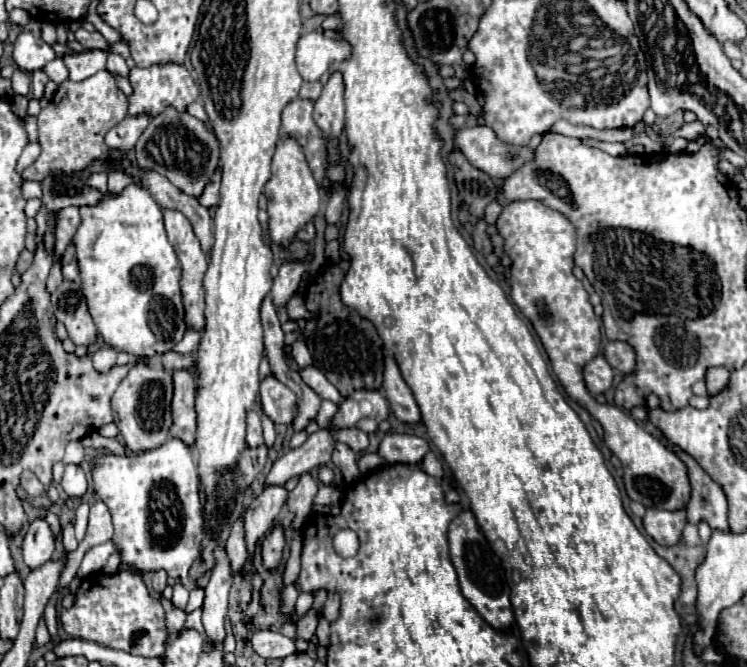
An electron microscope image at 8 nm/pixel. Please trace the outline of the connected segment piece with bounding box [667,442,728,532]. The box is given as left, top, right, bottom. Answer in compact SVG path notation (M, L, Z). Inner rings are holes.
M671 442L667 444L667 448L675 452L687 466L689 482L693 484L691 500L687 504L687 520L691 524L705 520L711 526L711 530L727 532L728 504L722 489L701 470L701 466L687 452L679 450Z

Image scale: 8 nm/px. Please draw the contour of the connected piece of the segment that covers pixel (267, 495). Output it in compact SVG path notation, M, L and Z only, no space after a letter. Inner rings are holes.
M267 486L263 494L253 498L245 512L245 540L249 552L253 552L255 544L271 530L285 500L287 500L285 486Z

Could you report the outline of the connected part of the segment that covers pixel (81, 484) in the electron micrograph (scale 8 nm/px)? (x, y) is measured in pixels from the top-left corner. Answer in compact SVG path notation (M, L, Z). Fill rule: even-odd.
M65 466L65 474L61 480L61 486L65 490L67 496L71 498L81 498L87 492L87 478L85 478L85 470L81 466Z

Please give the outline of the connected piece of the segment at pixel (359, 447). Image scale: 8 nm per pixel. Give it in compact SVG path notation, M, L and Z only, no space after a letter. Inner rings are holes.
M357 428L339 430L335 436L337 436L337 442L347 444L353 452L363 452L363 450L367 448L367 444L369 444L367 434L365 434L365 432L361 432L361 430L357 430Z

